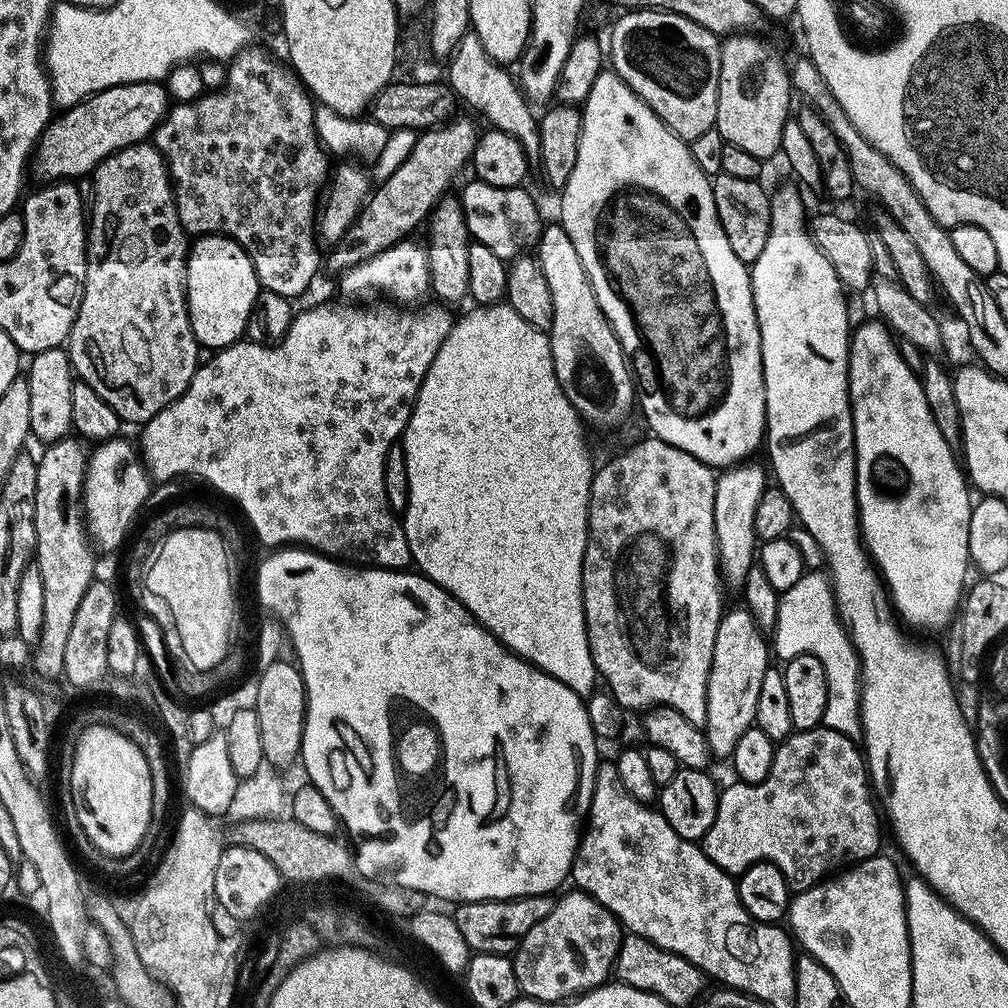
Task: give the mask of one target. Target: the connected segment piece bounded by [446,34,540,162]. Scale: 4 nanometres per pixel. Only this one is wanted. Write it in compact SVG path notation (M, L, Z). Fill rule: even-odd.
M470 34L466 38L462 38L462 42L458 46L458 50L447 61L448 68L447 83L456 91L457 101L469 104L476 112L481 112L486 119L489 120L491 127L497 132L508 132L514 138L518 138L518 142L526 150L529 161L536 162L540 159L540 125L538 116L534 111L533 105L525 100L523 92L520 91L519 83L511 76L507 67L496 63L494 58L490 58L490 54L486 54L486 46L482 46L482 42L475 36Z

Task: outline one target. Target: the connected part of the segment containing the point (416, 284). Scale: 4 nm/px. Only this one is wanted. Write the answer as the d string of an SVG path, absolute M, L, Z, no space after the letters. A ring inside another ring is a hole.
M412 243L395 244L390 250L354 266L354 270L343 273L339 277L340 292L344 295L341 297L352 302L366 302L370 296L380 294L382 295L380 297L400 306L419 305L423 301L420 299L433 291L430 258L428 249L423 243L421 245Z

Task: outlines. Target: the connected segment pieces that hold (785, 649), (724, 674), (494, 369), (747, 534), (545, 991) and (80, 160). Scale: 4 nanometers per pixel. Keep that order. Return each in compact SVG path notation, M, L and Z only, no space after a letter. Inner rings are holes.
M809 571L798 582L798 586L794 586L794 590L781 595L774 639L775 655L777 652L784 662L800 655L813 655L822 662L826 682L829 683L829 702L823 727L859 741L864 730L860 721L860 655L848 637L844 623L840 621L831 579L823 571Z
M739 606L727 613L718 626L718 642L714 642L714 662L706 698L704 733L713 757L717 761L731 761L738 742L752 729L758 714L758 698L762 695L762 681L770 667L770 644L765 633L754 622L747 607Z
M507 302L488 307L476 306L473 309L469 316L461 320L459 317L453 323L450 338L446 338L442 350L438 350L438 358L434 358L426 374L426 382L418 394L410 426L402 441L410 474L408 508L402 513L402 523L410 542L412 564L420 567L417 569L438 587L449 592L487 632L494 634L494 638L501 640L513 654L522 657L527 664L541 668L558 682L570 686L570 690L580 696L588 698L597 691L598 673L590 650L588 623L584 613L584 559L588 553L588 511L594 475L592 456L584 441L586 425L558 382L549 333L530 326L526 318L518 318L516 311Z
M745 462L735 468L721 471L716 481L714 526L720 551L720 574L723 583L729 589L743 589L750 570L758 560L755 522L763 495L770 487L770 476L767 471L765 472L756 465L756 462Z
M583 892L573 893L561 897L545 922L530 930L512 960L521 993L546 1006L603 988L613 977L621 952L624 928L620 921Z
M160 82L146 84L127 84L114 86L110 90L100 92L89 100L84 100L78 106L67 109L57 115L44 132L44 137L36 146L36 151L30 161L31 175L36 175L40 182L76 182L79 176L91 177L97 166L115 152L133 148L135 144L151 141L156 135L156 127L164 121L170 111L170 97L167 87Z

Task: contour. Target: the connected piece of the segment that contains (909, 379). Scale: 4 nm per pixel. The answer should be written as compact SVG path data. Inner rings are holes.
M883 322L864 324L857 332L855 329L851 333L848 350L848 393L852 395L852 421L856 427L856 501L860 507L860 530L864 547L867 548L873 564L876 565L890 593L890 599L899 619L909 629L921 628L924 632L940 632L952 619L954 621L957 619L962 608L962 601L966 596L966 589L970 584L970 581L968 582L968 572L970 573L972 562L970 518L972 517L974 499L972 500L971 494L968 493L970 484L966 479L965 469L962 467L957 453L947 444L941 430L938 430L938 425L926 400L921 377L907 366L903 354L900 352L897 337L887 324Z

